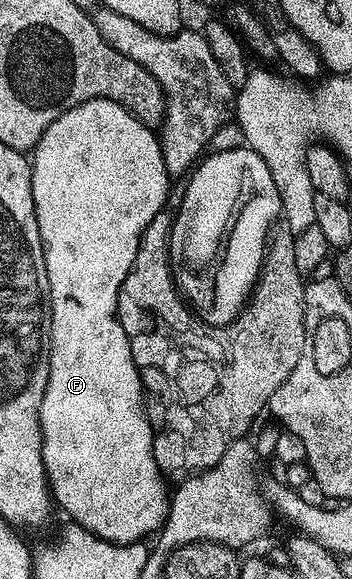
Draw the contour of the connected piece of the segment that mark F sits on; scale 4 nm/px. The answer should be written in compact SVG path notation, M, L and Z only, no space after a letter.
M89 100L68 114L60 114L44 132L40 142L32 149L32 198L38 219L38 229L44 250L44 262L48 270L48 286L50 287L50 369L48 370L48 386L44 390L42 404L38 408L38 421L42 427L42 461L46 467L46 482L50 486L52 500L67 512L69 519L86 528L92 534L104 538L113 544L137 544L145 541L145 536L153 537L166 522L170 512L169 491L166 488L164 473L158 468L154 457L154 434L150 431L150 421L146 419L144 408L144 389L139 365L134 365L134 352L130 349L131 337L126 335L124 326L118 321L118 292L122 288L124 278L130 275L131 263L136 258L138 247L146 227L156 218L156 214L167 207L167 196L172 187L172 178L164 166L162 141L156 138L155 129L149 128L144 122L136 119L131 112L124 110L111 100Z

